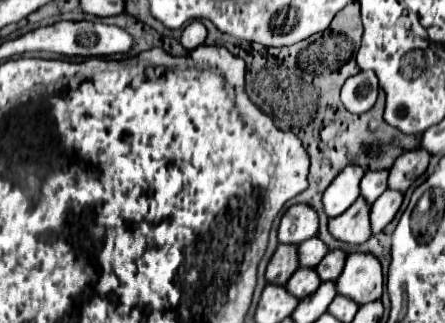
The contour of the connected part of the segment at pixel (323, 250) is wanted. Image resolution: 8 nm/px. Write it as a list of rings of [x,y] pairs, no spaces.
[[[310,237],[300,245],[300,267],[316,267],[328,253],[328,245],[318,237]]]

